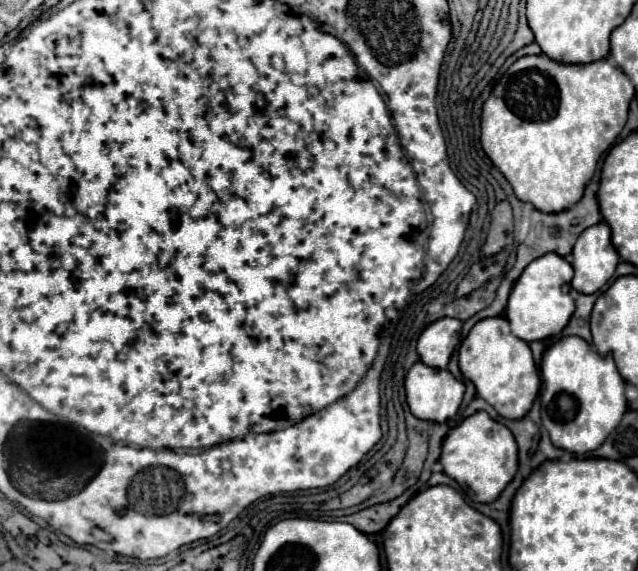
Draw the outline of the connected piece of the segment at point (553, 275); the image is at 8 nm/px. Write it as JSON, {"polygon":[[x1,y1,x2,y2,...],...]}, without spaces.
{"polygon":[[549,253,529,263,521,273,521,277,517,279,517,283,513,285,513,291,509,295,509,303,505,309,505,317,511,323,513,335,527,343,559,335,575,311,575,301,569,293,571,279,573,279,573,267,561,255]]}

